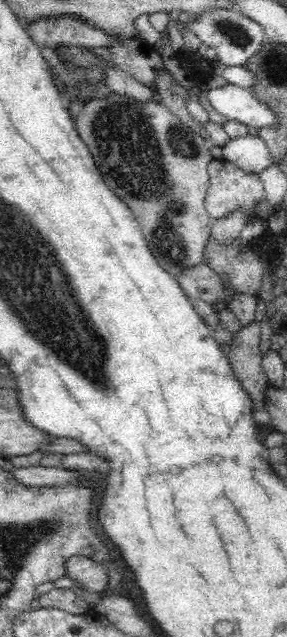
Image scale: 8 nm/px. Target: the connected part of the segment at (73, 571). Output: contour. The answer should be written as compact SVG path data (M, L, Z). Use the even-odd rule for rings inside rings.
M83 556L70 557L66 560L65 577L83 590L83 592L102 593L106 584L106 574L100 568L102 563Z

